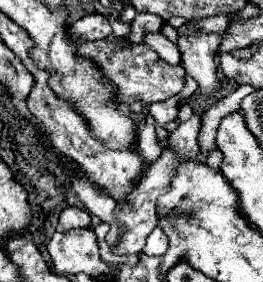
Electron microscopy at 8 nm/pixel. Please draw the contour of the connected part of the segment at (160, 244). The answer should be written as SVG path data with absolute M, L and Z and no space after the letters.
M158 226L150 236L148 236L148 242L144 246L144 254L150 254L150 256L164 256L168 250L168 234Z

